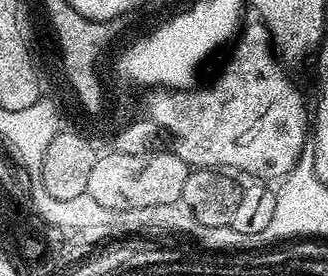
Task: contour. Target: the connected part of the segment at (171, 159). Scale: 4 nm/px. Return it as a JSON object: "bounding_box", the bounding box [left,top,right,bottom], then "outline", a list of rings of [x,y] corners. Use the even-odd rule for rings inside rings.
{"bounding_box":[87,149,189,209],"outline":[[[152,149],[145,153],[117,153],[112,150],[108,155],[100,154],[93,165],[93,173],[89,173],[89,185],[87,193],[105,209],[145,209],[153,205],[169,205],[179,203],[183,198],[185,181],[189,174],[187,163],[181,157],[177,157],[174,150]]]}

